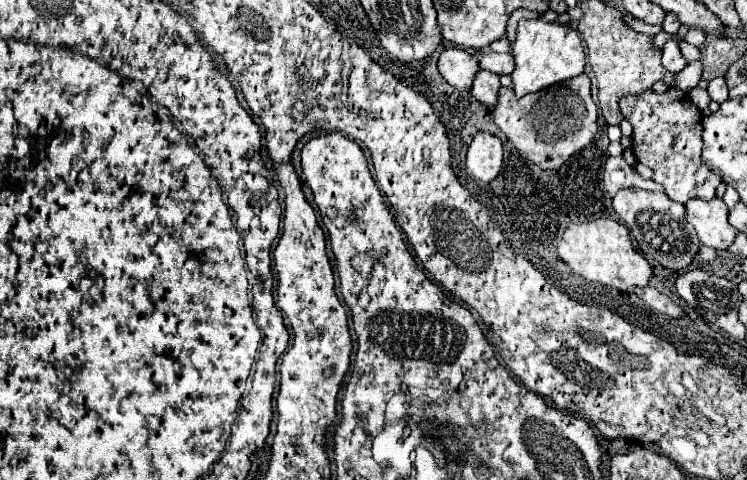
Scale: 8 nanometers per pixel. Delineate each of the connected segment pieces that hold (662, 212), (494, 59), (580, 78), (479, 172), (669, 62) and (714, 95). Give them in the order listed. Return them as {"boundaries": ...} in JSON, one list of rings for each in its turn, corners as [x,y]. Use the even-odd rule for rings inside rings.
{"boundaries":[[[[629,187],[629,189],[621,189],[613,197],[613,209],[619,215],[621,223],[629,229],[631,237],[635,239],[643,255],[679,273],[683,273],[691,265],[693,257],[699,251],[699,239],[693,227],[687,223],[685,207],[681,203],[671,201],[665,193],[651,193],[651,191]],[[643,211],[655,211],[655,213],[643,213]]],[[[483,51],[479,55],[479,67],[485,71],[491,71],[495,75],[511,75],[515,69],[515,61],[511,53],[493,53],[493,51]]],[[[585,73],[569,79],[567,83],[557,83],[543,91],[525,95],[517,99],[511,89],[501,87],[495,105],[495,125],[507,135],[519,155],[511,159],[527,161],[539,171],[557,171],[563,163],[569,163],[575,153],[591,145],[599,131],[597,125],[597,105],[593,103],[591,83]]],[[[477,133],[467,149],[467,169],[479,181],[491,183],[503,163],[503,143],[491,133]]],[[[669,39],[669,41],[667,41],[667,45],[665,45],[665,49],[663,49],[661,63],[663,63],[663,67],[665,67],[667,71],[671,71],[671,73],[679,73],[679,71],[687,65],[687,59],[679,53],[677,43]]],[[[717,77],[717,79],[713,79],[713,81],[709,83],[709,87],[707,87],[707,93],[709,93],[709,97],[711,97],[713,101],[717,101],[717,103],[727,101],[727,99],[729,99],[729,91],[727,91],[725,77]]]]}

